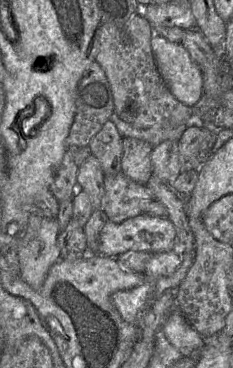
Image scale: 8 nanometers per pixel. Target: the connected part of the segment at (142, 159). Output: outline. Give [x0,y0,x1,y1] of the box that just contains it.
[121,137,153,185]

